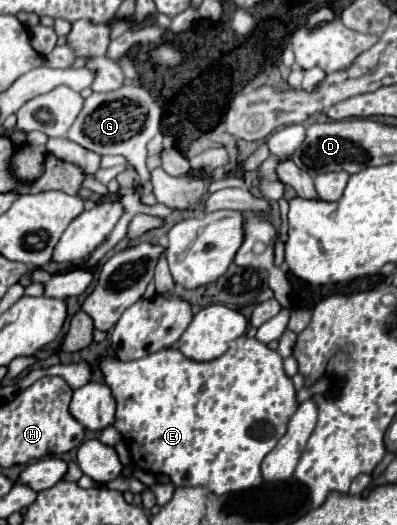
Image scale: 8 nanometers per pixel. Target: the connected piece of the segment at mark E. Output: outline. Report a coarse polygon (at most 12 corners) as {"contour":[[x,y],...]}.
{"contour":[[248,336],[210,362],[100,356],[140,470],[224,496],[298,408]]}

